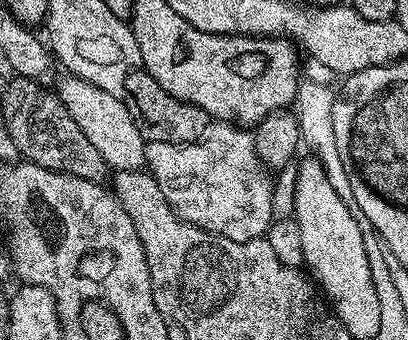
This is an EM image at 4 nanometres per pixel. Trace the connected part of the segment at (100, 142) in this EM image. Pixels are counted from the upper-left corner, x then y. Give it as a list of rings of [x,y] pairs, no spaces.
[[[65,75],[55,87],[55,94],[71,119],[86,133],[88,142],[102,156],[110,170],[118,173],[135,173],[145,165],[147,142],[139,135],[131,111],[122,103],[120,96],[91,86],[81,78]]]

